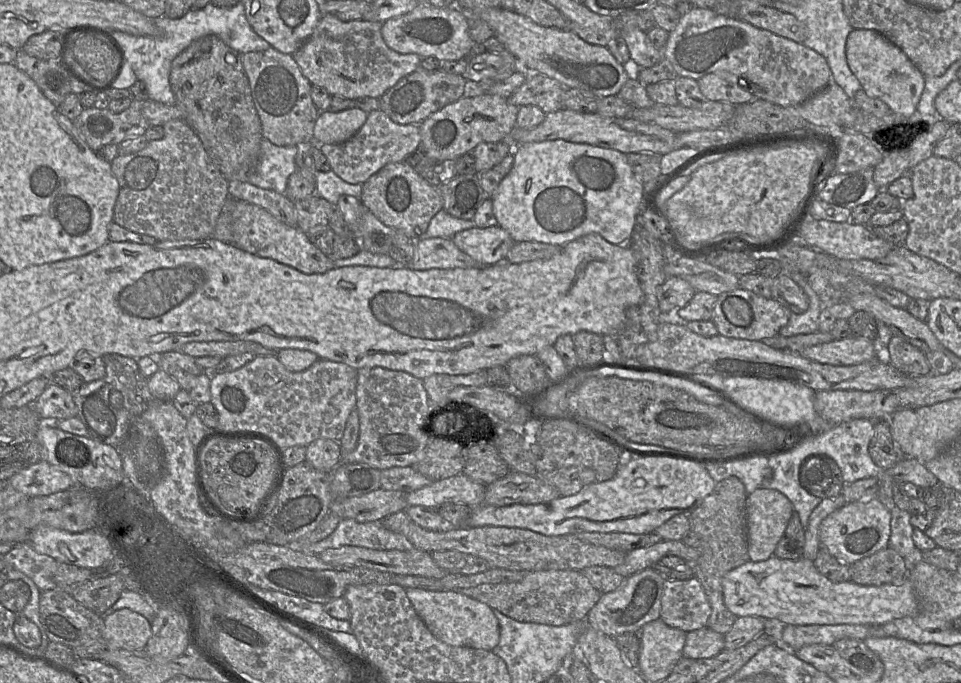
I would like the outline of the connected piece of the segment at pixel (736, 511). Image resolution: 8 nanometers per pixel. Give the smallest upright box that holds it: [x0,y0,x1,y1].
[689,476,750,635]

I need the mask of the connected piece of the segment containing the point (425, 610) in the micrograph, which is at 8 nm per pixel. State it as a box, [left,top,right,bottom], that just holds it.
[405,589,500,651]

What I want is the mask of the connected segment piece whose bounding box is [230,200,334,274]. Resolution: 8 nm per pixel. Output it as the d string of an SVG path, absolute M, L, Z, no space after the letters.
M243 200L234 201L230 244L251 254L273 259L304 274L325 273L334 268L334 260L331 256L325 255L315 247L308 235L299 227L288 226L267 210Z

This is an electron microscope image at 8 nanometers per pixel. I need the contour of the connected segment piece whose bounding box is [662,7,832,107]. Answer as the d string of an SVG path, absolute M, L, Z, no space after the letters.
M692 7L681 16L677 26L669 33L662 55L672 64L678 77L692 78L697 81L710 73L729 72L737 77L738 85L751 93L755 99L765 100L782 107L797 106L832 82L832 73L826 59L814 50L710 8Z

